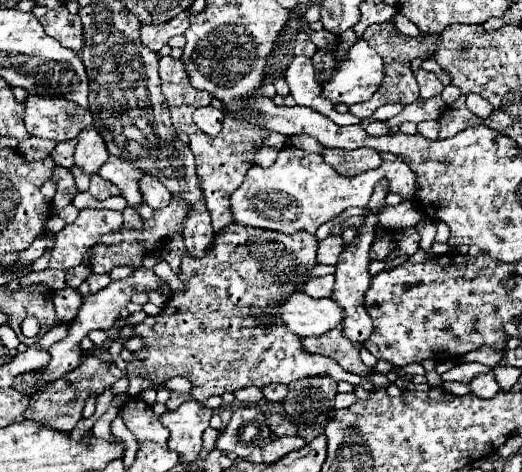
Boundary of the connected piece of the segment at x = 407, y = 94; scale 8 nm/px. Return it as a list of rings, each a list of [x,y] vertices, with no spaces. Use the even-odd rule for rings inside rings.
[[[386,21],[386,23],[380,23],[380,25],[370,25],[370,29],[364,31],[364,39],[368,41],[370,47],[374,47],[378,51],[378,55],[384,59],[384,65],[388,69],[388,75],[382,83],[382,87],[374,93],[374,97],[366,103],[358,103],[358,105],[352,105],[350,107],[350,113],[356,115],[356,117],[370,117],[380,105],[386,105],[386,103],[414,103],[419,97],[419,86],[410,69],[410,62],[414,59],[428,59],[436,53],[438,49],[438,35],[422,35],[422,37],[410,37],[410,35],[404,35],[394,27],[394,21]]]

